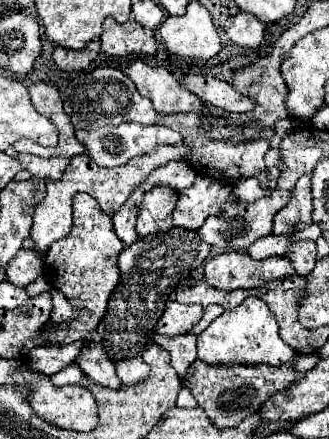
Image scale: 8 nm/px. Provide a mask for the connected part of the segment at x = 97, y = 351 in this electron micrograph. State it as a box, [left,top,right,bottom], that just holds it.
[44,160,196,390]

